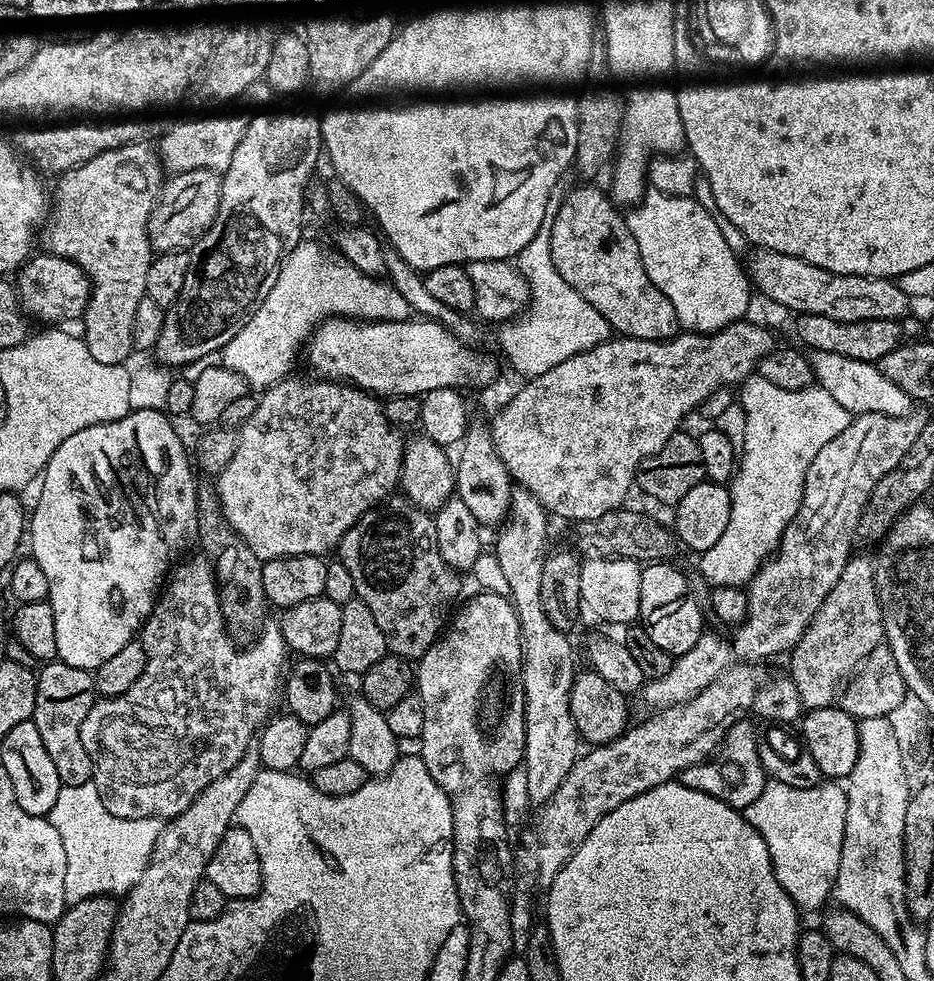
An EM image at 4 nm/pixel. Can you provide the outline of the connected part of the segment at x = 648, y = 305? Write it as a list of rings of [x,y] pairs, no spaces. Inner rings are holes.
[[[573,187],[558,210],[558,218],[554,218],[554,234],[550,234],[550,254],[554,258],[554,266],[558,274],[572,289],[606,318],[609,329],[616,328],[621,337],[634,340],[671,340],[678,332],[678,321],[674,314],[674,306],[650,282],[646,270],[642,266],[642,258],[638,254],[638,244],[628,232],[623,215],[619,216],[617,205],[607,195],[604,196],[596,188]]]

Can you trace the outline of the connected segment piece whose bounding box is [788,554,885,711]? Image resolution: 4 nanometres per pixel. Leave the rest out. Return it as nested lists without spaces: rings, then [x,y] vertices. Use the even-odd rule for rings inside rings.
[[[853,555],[843,567],[841,577],[828,593],[818,614],[788,656],[788,676],[798,690],[803,709],[812,711],[833,705],[842,683],[849,679],[870,652],[884,641],[875,563],[870,556]]]

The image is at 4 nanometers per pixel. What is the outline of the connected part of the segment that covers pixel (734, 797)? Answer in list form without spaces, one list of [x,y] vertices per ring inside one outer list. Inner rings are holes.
[[[745,718],[730,726],[724,736],[724,743],[703,762],[679,773],[679,783],[685,784],[690,790],[710,794],[710,798],[718,798],[732,808],[743,810],[750,806],[750,802],[755,802],[764,789],[766,773],[760,757],[760,744],[750,721],[751,719]]]

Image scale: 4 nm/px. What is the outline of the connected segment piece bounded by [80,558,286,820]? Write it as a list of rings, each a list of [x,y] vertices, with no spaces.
[[[181,559],[171,569],[162,591],[157,595],[156,603],[152,606],[152,612],[145,620],[138,636],[139,643],[144,645],[146,654],[146,666],[142,678],[138,678],[138,682],[134,682],[134,686],[130,686],[130,690],[126,690],[126,694],[97,699],[90,714],[86,714],[86,718],[82,722],[80,737],[86,754],[90,754],[91,783],[95,784],[106,810],[110,810],[110,814],[114,814],[118,818],[130,818],[131,820],[143,816],[171,818],[182,814],[182,810],[186,810],[186,806],[190,806],[194,802],[194,798],[199,792],[206,790],[206,786],[210,786],[210,782],[214,782],[216,778],[222,778],[222,774],[226,774],[243,758],[249,745],[253,743],[258,729],[265,723],[266,717],[269,715],[268,710],[272,706],[272,699],[278,696],[278,687],[282,682],[280,666],[286,655],[279,623],[265,623],[264,627],[260,629],[260,635],[251,641],[252,645],[249,648],[236,648],[235,642],[228,637],[230,629],[226,623],[224,611],[220,608],[220,593],[216,573],[209,561],[207,564],[204,560]]]

